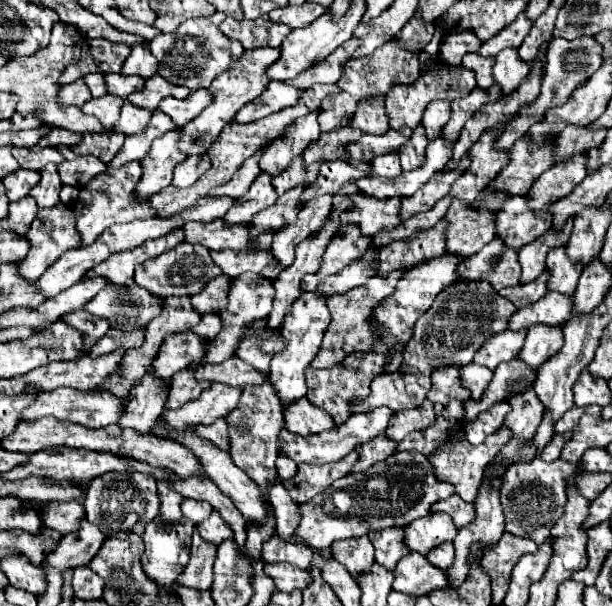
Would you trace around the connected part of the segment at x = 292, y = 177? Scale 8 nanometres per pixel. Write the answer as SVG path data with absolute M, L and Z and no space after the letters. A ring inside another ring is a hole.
M297 155L297 159L293 159L293 163L281 171L281 175L277 175L273 179L273 187L277 189L277 193L285 193L287 189L301 185L301 183L315 183L317 175L319 175L319 167L321 163L313 163L313 165L305 165L303 155Z

